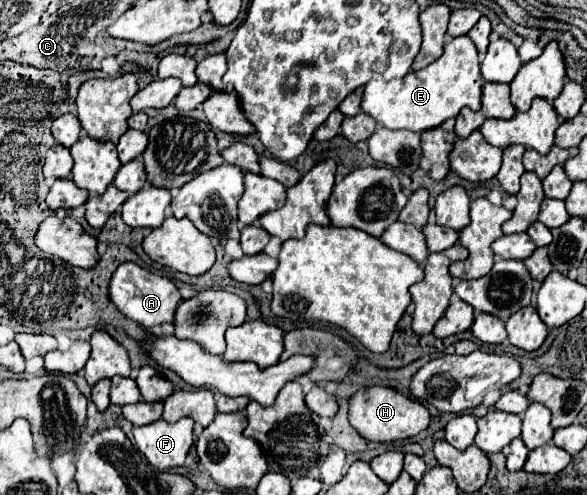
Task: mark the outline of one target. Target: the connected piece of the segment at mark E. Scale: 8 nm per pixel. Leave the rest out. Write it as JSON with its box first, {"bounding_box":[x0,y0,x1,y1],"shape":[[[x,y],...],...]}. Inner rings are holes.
{"bounding_box":[363,36,481,132],"shape":[[[469,36],[451,38],[445,44],[443,56],[437,58],[427,68],[409,72],[401,80],[371,80],[365,84],[363,92],[363,112],[373,116],[379,126],[389,130],[413,130],[423,132],[439,126],[447,118],[455,118],[463,106],[471,110],[481,108],[481,72],[479,54]]]}

